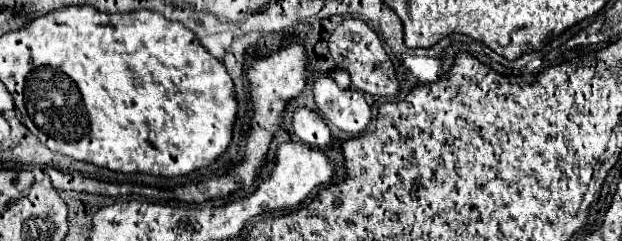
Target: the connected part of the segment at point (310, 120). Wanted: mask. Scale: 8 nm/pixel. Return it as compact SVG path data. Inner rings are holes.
M308 108L294 112L294 132L302 142L330 142L330 128L320 114Z

